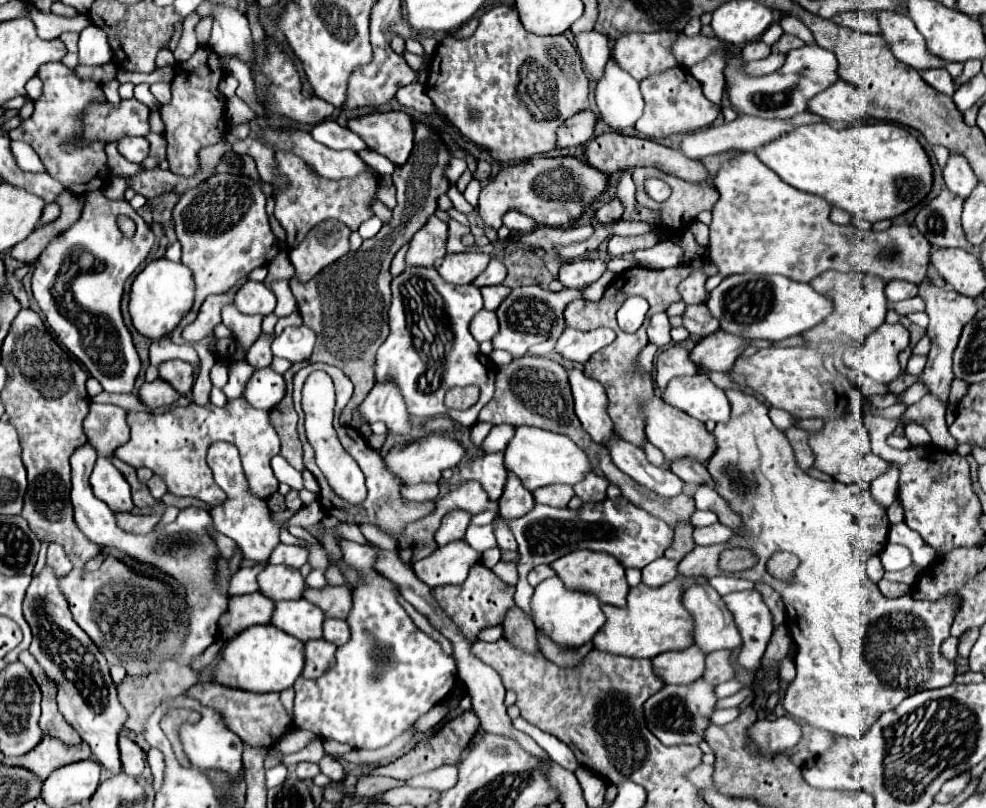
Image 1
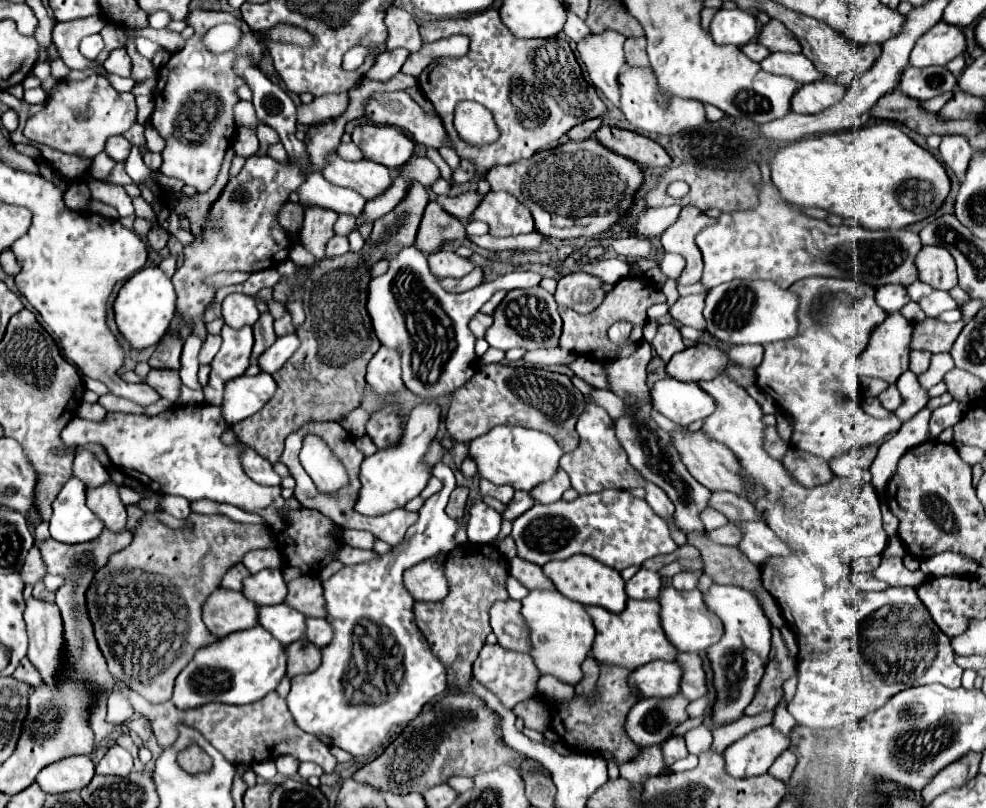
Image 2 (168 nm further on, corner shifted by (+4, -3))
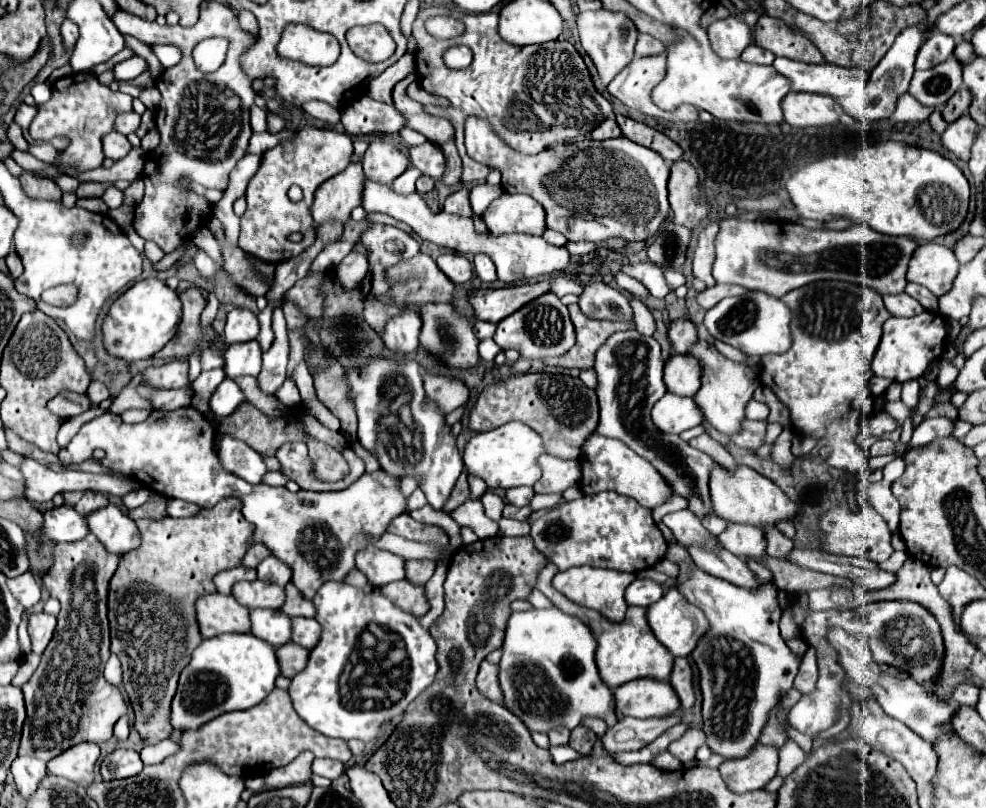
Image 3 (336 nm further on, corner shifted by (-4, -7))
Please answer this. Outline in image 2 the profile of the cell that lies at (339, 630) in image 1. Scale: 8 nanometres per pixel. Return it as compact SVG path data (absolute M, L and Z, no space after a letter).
M307 618L307 638L315 646L323 648L333 640L333 626L323 618Z

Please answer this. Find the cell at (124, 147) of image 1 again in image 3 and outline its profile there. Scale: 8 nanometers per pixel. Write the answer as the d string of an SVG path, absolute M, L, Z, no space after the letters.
M115 130L103 136L103 152L111 160L121 160L129 152L129 148L131 148L129 140Z

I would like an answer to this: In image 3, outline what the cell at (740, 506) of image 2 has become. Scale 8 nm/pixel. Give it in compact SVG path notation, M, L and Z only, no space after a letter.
M767 526L765 534L767 534L767 554L769 556L785 558L793 550L793 540L789 540L781 532L777 532L775 526Z

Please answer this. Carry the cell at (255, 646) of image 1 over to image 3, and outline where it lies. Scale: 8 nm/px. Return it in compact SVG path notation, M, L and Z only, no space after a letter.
M221 634L203 640L191 654L191 662L179 676L179 686L171 702L171 726L177 732L199 728L209 720L229 712L247 710L259 704L279 676L275 648L253 634Z

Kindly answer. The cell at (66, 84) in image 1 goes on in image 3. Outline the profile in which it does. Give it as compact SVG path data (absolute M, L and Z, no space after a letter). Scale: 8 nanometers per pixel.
M19 104L17 114L15 114L15 122L21 126L23 136L27 138L27 142L29 142L29 144L33 142L33 140L31 140L31 136L29 136L29 124L31 124L31 120L33 120L33 116L35 116L35 114L37 114L37 108L27 104Z

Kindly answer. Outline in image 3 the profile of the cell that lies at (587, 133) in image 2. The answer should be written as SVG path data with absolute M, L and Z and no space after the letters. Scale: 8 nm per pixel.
M607 118L601 126L597 126L593 130L593 140L605 140L605 138L619 138L621 136L621 128L617 128L615 118Z

